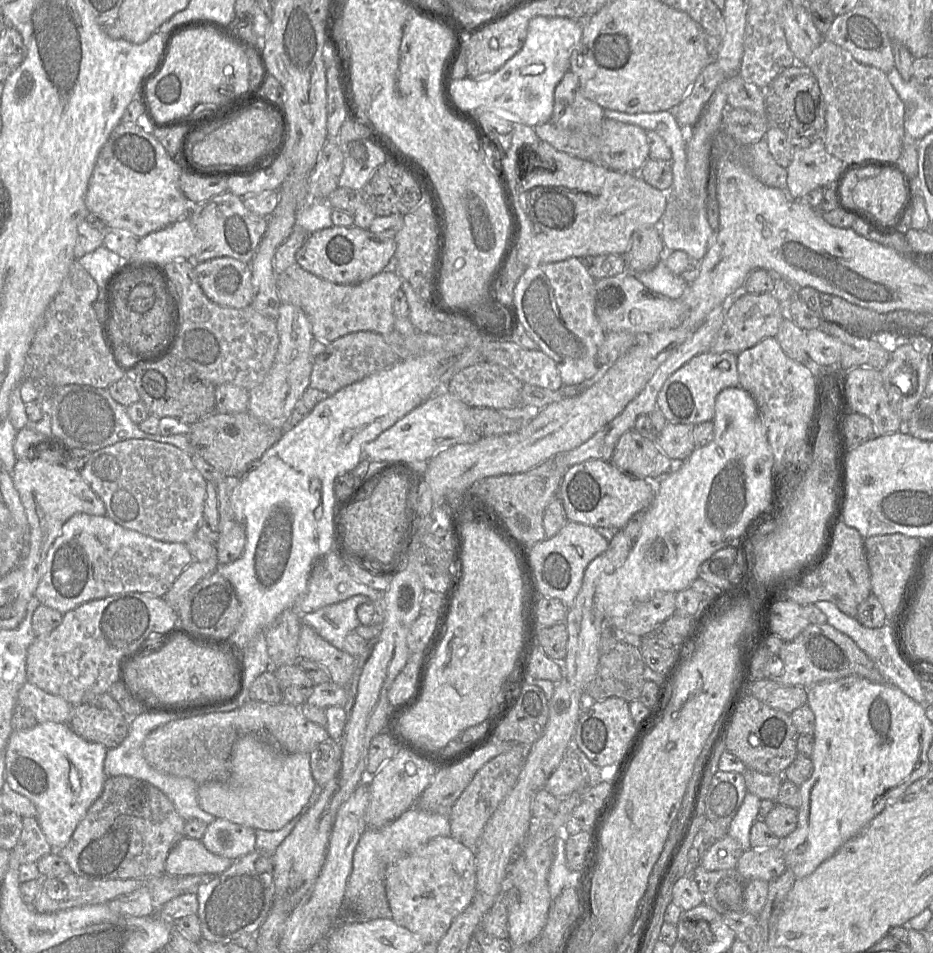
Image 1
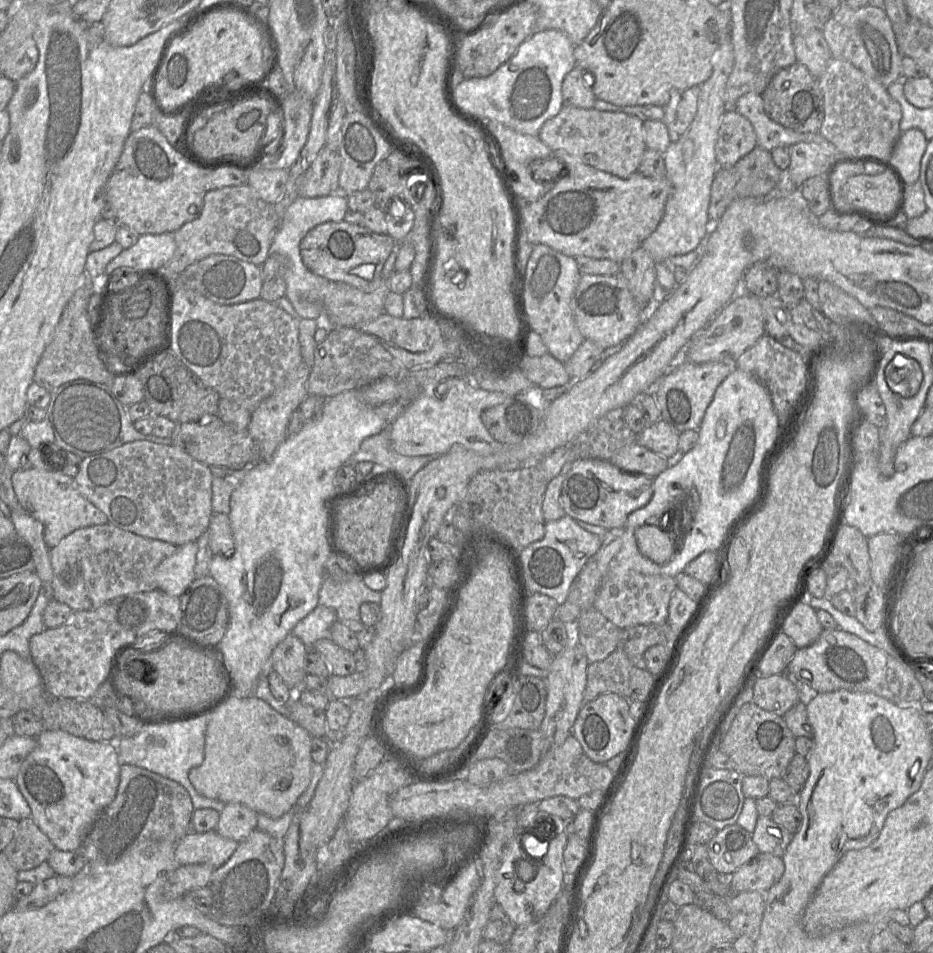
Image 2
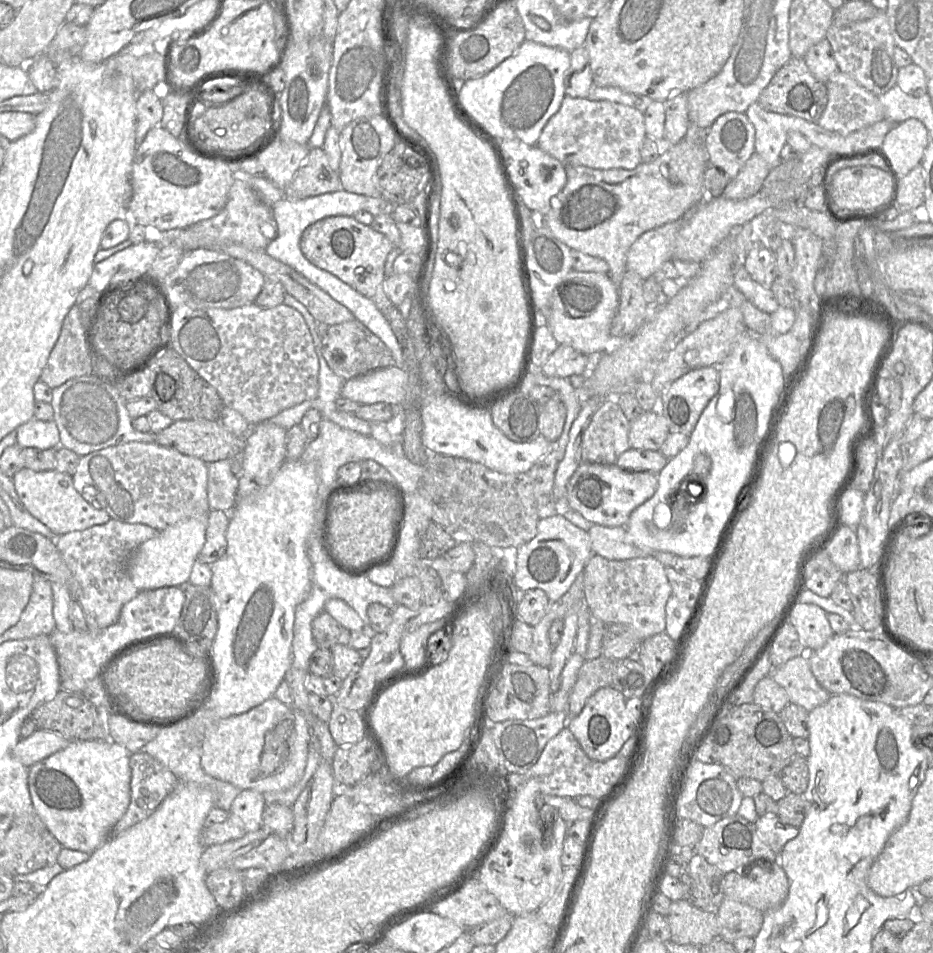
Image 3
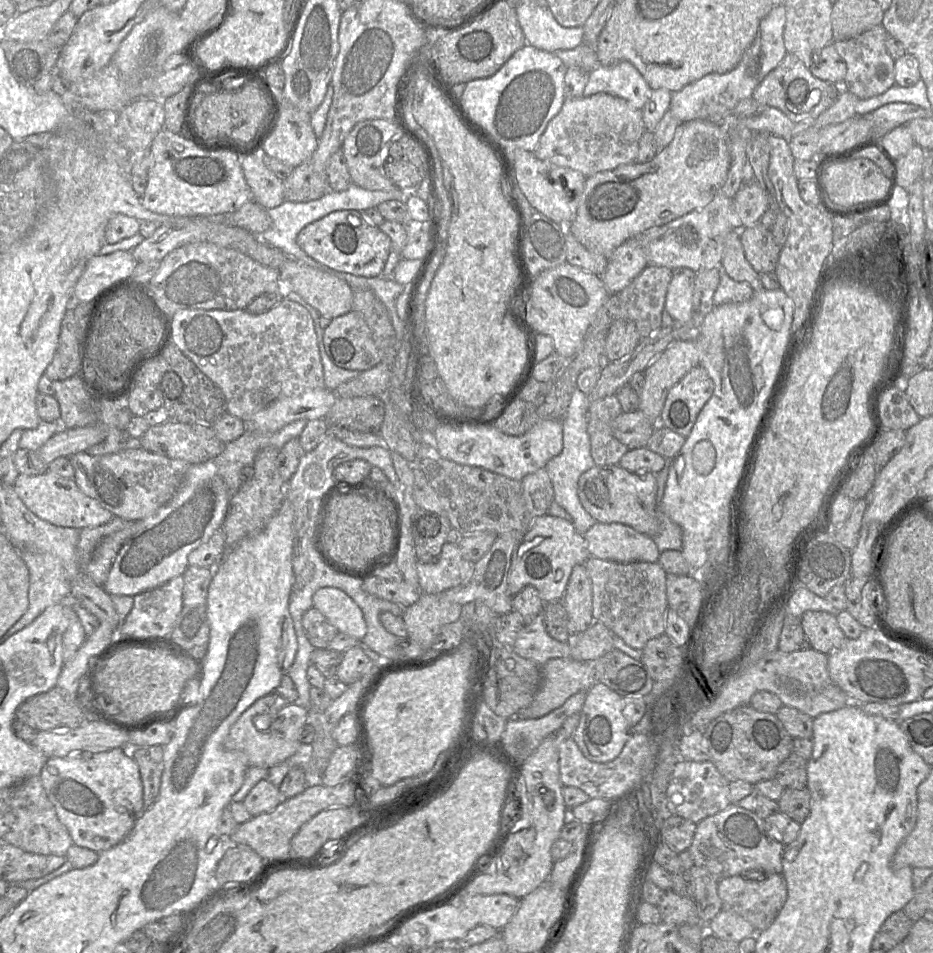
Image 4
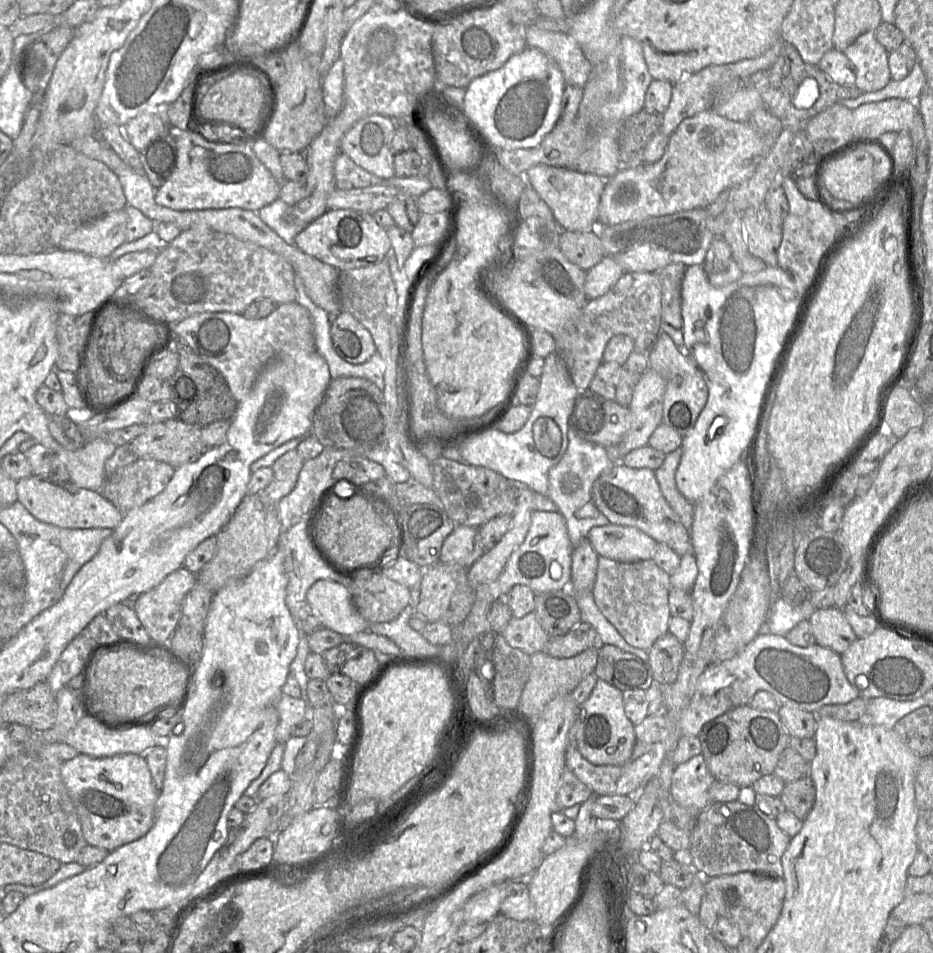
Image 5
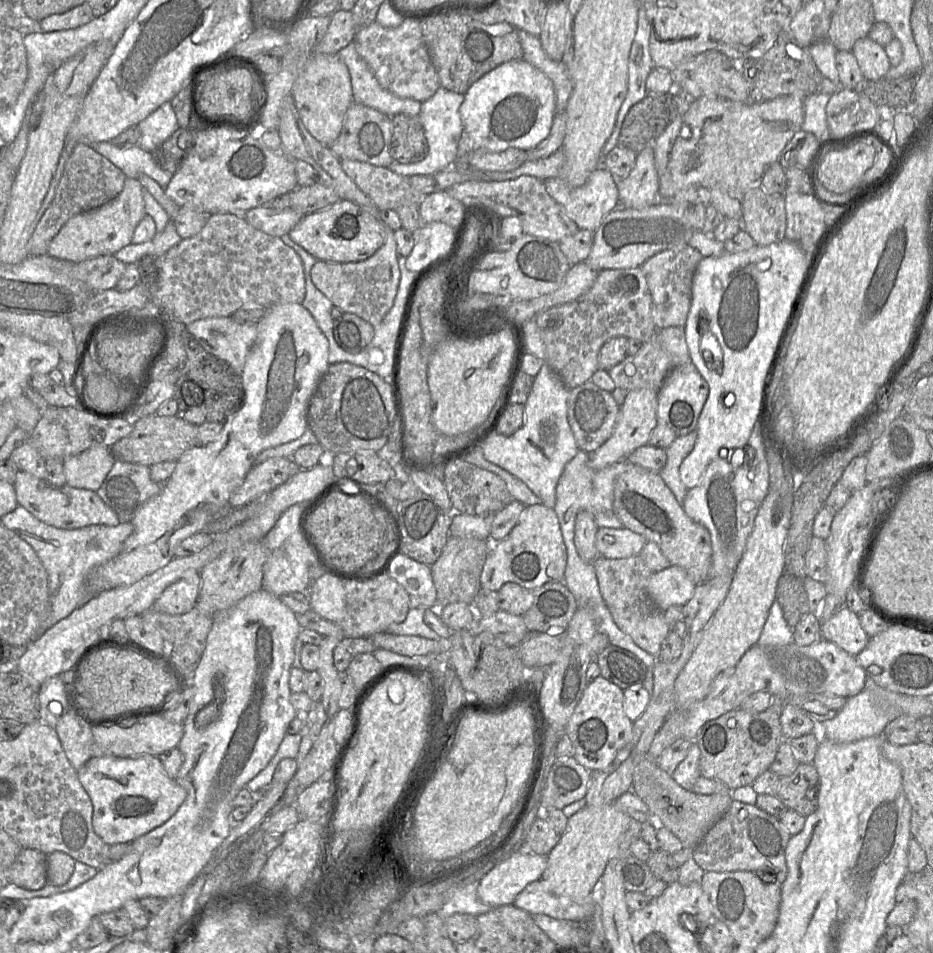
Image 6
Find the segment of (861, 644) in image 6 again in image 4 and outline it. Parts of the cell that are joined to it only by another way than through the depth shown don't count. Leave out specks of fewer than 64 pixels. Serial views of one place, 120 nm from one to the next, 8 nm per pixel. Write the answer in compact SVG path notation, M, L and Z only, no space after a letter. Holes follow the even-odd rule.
M806 611L801 616L801 625L810 647L826 655L837 650L846 639L836 616L824 611Z

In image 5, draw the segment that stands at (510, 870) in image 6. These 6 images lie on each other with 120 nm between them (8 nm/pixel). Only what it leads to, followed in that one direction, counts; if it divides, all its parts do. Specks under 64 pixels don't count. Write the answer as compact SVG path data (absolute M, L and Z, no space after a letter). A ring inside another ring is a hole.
M508 882L495 884L471 897L463 907L464 923L488 923L500 913Z

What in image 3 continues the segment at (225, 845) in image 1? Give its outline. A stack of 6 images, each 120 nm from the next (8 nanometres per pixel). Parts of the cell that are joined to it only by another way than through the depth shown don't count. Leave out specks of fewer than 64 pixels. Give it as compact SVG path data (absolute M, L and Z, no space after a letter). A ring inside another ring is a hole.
M242 790L234 799L229 815L237 816L246 833L262 828L262 817L266 807L264 795L255 790Z

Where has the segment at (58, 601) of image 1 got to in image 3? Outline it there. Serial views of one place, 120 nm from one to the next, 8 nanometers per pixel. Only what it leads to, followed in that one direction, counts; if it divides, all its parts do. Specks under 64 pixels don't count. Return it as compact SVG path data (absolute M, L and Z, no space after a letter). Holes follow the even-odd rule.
M110 519L105 524L56 537L56 547L73 575L69 592L83 609L88 631L100 632L116 623L122 607L139 594L128 574L128 561L142 543L158 533L144 524Z

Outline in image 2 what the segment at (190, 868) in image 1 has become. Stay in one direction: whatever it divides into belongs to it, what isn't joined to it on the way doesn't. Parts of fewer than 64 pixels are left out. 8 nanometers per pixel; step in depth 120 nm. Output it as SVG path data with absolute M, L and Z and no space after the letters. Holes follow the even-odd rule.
M190 830L177 844L174 858L179 866L208 864L217 869L230 859L238 846L238 842L219 835L215 830L206 833L196 833Z

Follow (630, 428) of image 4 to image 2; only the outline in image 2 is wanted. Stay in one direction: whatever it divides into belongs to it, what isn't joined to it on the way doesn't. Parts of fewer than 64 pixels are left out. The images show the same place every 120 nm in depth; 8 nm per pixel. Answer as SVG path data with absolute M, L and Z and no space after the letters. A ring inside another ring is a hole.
M665 420L648 425L642 432L636 434L636 441L666 458L679 455L678 442L680 432Z

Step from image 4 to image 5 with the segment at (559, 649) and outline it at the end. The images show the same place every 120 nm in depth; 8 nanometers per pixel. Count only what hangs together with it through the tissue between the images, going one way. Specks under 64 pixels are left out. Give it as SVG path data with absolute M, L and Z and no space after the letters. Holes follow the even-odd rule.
M531 612L523 618L512 618L502 632L506 642L528 655L543 652L550 636L539 624L536 614Z

